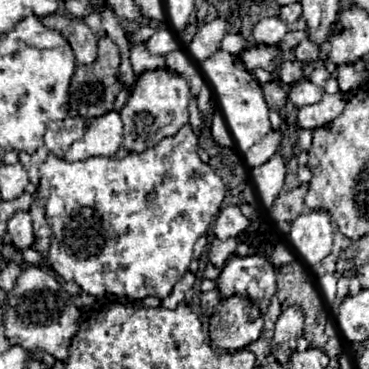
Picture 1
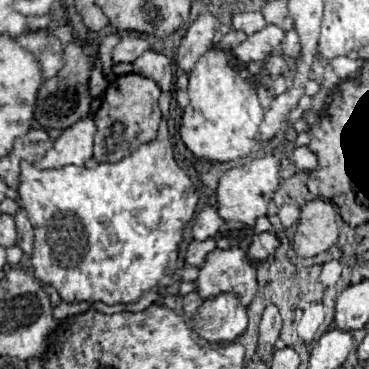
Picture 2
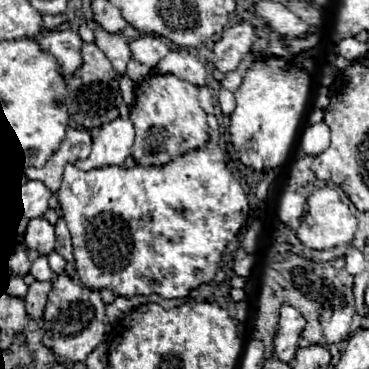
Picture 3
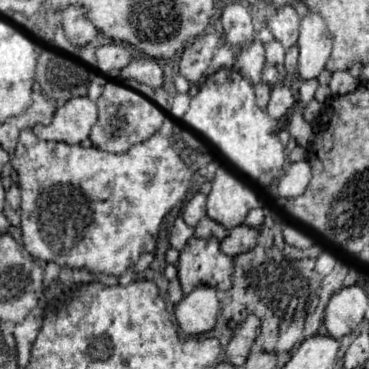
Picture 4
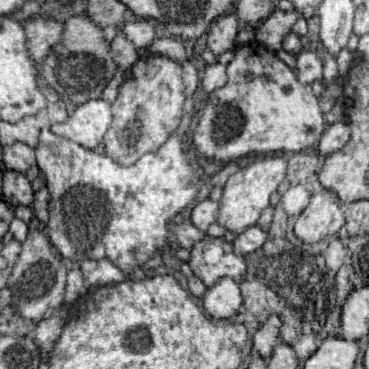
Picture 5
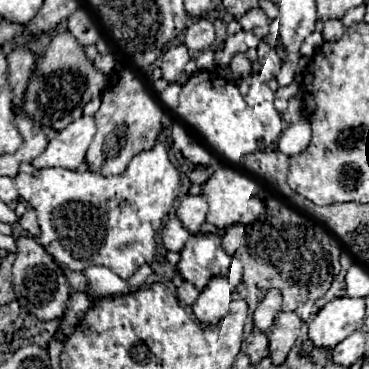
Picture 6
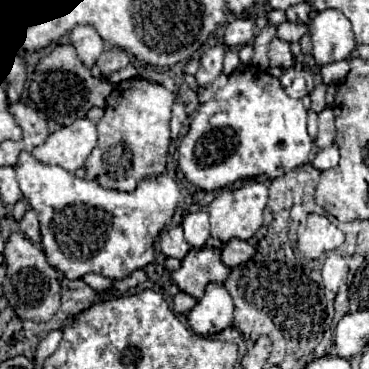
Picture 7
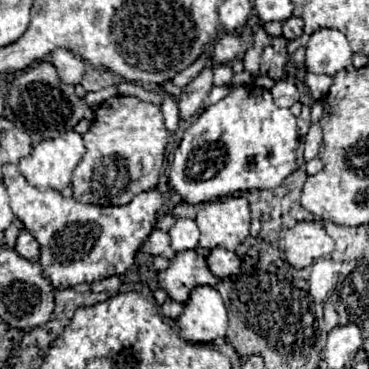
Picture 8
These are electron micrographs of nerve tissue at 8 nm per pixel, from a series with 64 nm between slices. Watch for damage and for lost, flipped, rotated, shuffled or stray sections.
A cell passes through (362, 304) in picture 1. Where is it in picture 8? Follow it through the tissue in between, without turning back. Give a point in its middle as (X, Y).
(342, 345)

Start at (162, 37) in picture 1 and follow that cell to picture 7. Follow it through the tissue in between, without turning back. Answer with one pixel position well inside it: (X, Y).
(111, 61)

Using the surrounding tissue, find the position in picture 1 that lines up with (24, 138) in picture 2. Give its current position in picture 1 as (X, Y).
(53, 126)

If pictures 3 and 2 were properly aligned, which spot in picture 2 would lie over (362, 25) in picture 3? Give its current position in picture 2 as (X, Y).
(355, 41)

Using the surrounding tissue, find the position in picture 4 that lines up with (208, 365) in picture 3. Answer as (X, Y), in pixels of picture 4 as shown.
(136, 352)

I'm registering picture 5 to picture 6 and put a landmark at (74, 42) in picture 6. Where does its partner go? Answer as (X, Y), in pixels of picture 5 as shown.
(90, 29)

